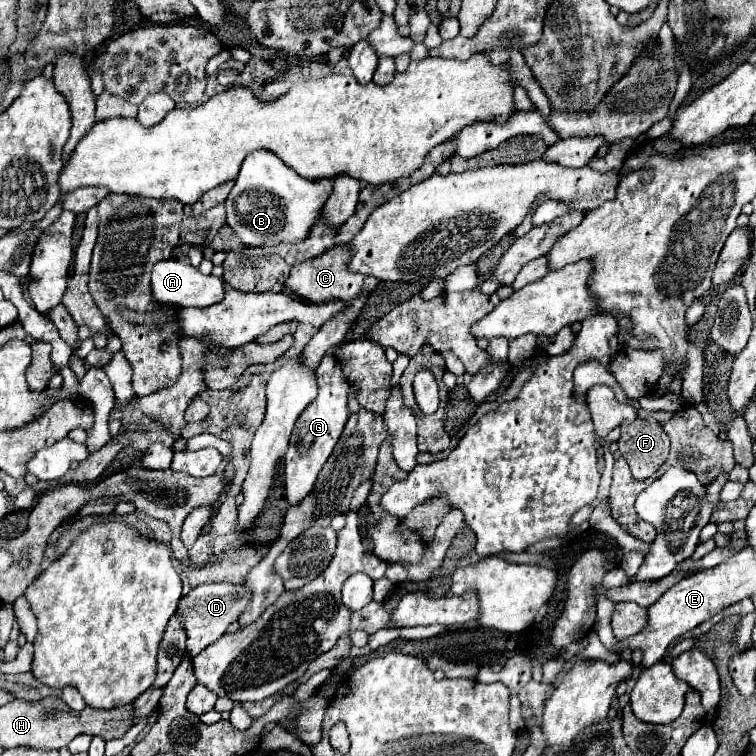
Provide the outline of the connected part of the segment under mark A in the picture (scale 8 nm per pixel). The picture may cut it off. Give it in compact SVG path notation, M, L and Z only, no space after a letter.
M162 260L152 270L152 294L160 304L208 308L224 298L224 280L216 276L204 276L198 268L184 264L182 260Z

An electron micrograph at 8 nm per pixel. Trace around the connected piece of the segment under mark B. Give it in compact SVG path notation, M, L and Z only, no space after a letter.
M264 150L252 152L252 156L244 160L236 184L226 198L226 224L240 238L244 248L296 244L308 238L330 194L330 178L308 180L298 176L280 158Z

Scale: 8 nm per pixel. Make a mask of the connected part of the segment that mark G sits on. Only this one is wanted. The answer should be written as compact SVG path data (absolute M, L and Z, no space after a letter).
M324 356L318 370L316 370L316 382L318 382L318 396L312 404L306 406L306 410L298 416L292 438L290 438L290 448L284 456L284 480L286 480L286 498L288 504L298 504L308 492L312 490L318 472L322 470L324 462L332 454L344 424L348 422L348 390L350 382L344 376L340 362L334 356Z

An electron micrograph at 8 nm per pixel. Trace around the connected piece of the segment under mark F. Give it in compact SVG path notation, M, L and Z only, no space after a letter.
M636 418L630 424L624 422L620 428L622 436L618 440L618 450L630 464L632 476L636 480L652 478L668 458L670 440L664 428L652 418Z

